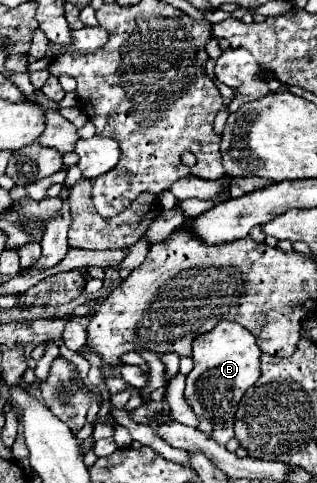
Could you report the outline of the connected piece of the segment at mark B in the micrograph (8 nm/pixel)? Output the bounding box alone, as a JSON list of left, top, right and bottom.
[185,322,261,444]

